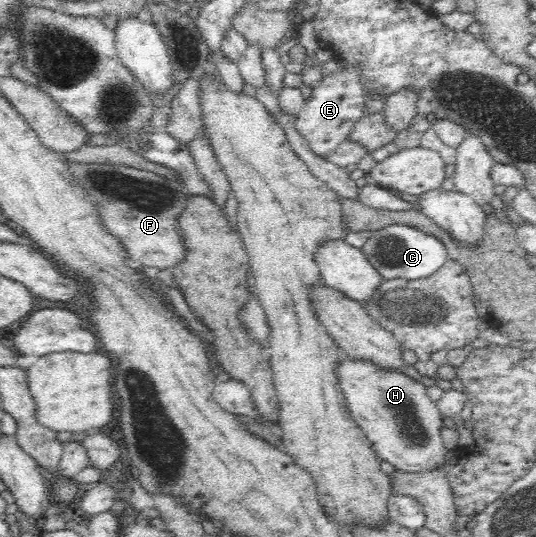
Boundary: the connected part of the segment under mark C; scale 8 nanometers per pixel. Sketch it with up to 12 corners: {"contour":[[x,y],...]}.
{"contour":[[401,224],[361,250],[383,281],[415,281],[449,258],[437,237]]}

